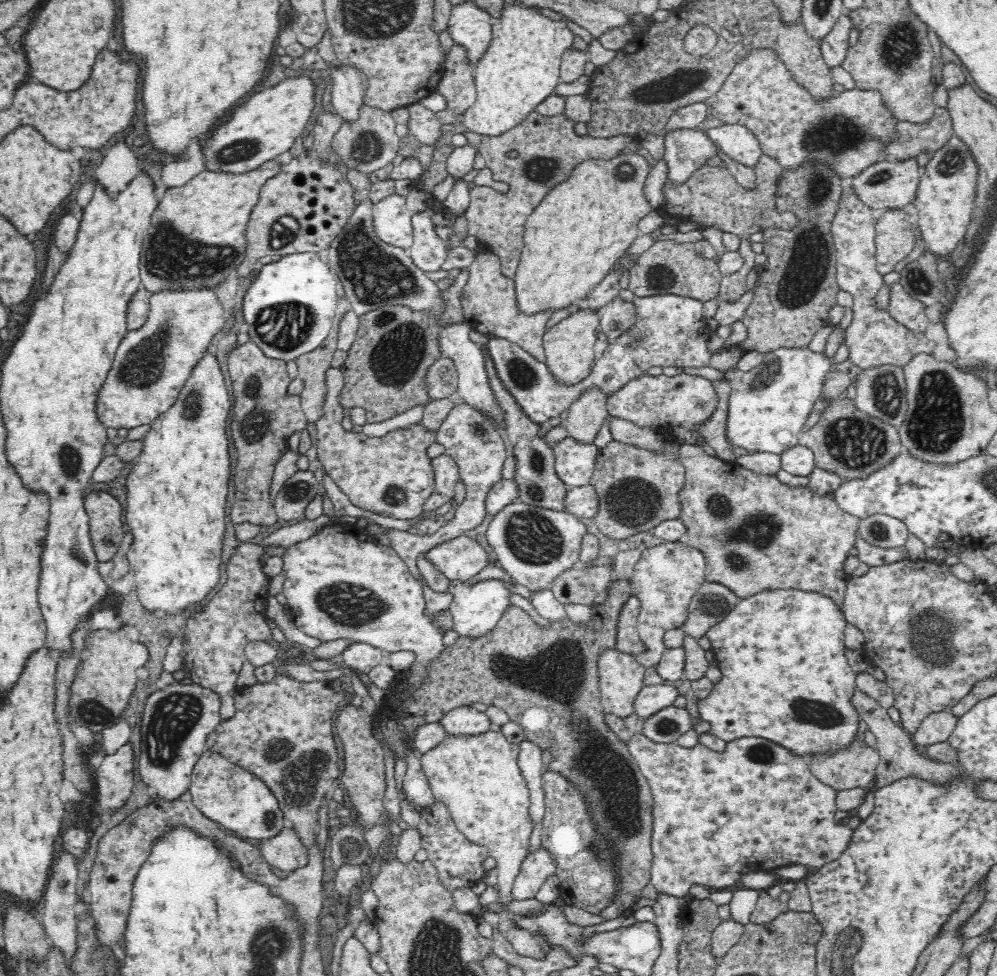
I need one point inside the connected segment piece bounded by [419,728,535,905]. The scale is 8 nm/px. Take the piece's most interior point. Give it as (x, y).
(479, 780)

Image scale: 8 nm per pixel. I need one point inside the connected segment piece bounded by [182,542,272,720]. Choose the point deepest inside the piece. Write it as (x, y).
(216, 635)

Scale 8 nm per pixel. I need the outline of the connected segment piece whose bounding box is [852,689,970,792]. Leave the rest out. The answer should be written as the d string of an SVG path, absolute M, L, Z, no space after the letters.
M857 689L853 695L852 703L859 714L859 718L868 723L868 729L874 734L877 741L879 763L875 770L873 783L870 786L872 792L878 790L880 787L902 780L902 778L908 778L908 776L919 778L924 782L943 786L944 788L950 786L950 784L954 784L954 782L968 782L970 780L970 775L966 775L966 771L960 769L955 762L941 763L939 761L932 761L932 759L921 758L914 749L915 744L911 741L910 734L900 724L892 722L888 711L882 708L875 699L860 693Z

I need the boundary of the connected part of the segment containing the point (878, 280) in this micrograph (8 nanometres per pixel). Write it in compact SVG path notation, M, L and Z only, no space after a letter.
M852 186L848 188L848 198L844 206L838 209L831 223L831 231L836 252L836 281L840 290L852 294L852 324L846 328L844 337L849 348L851 362L866 370L876 366L897 366L904 368L918 354L932 354L934 342L925 333L914 332L904 324L897 322L886 308L879 310L875 298L884 284L883 276L877 270L876 229L872 209L860 202L854 195Z

